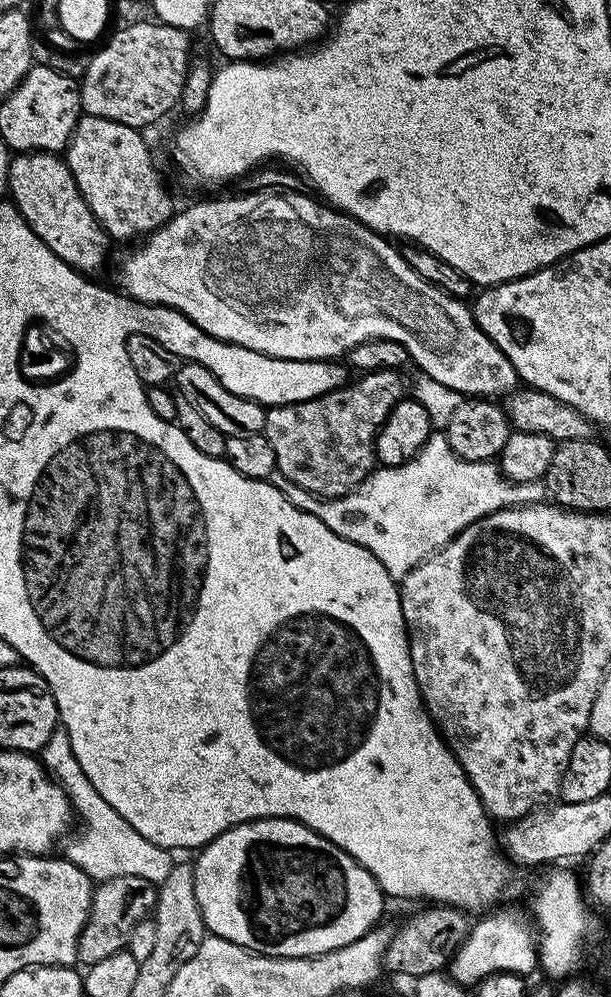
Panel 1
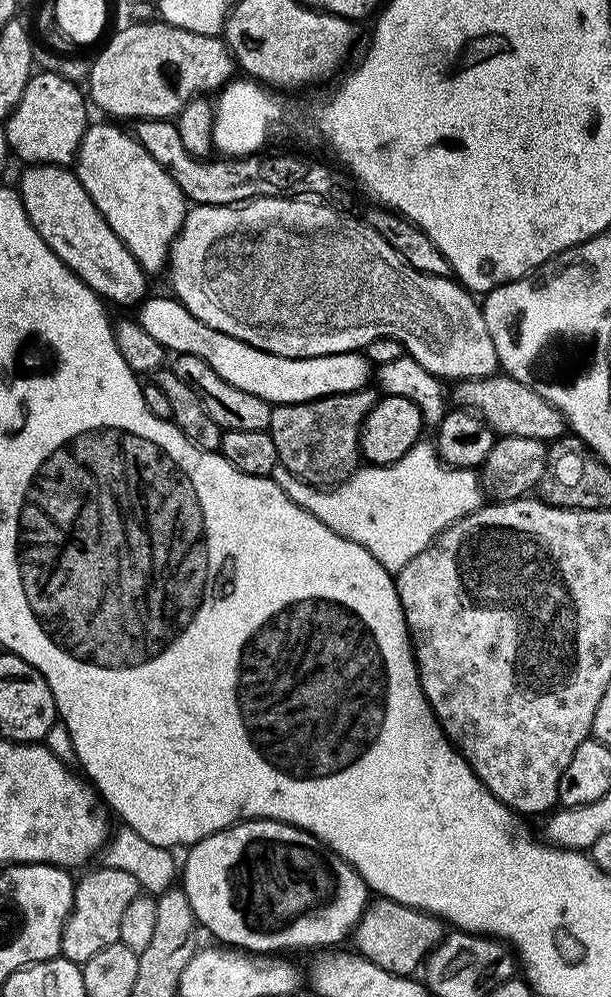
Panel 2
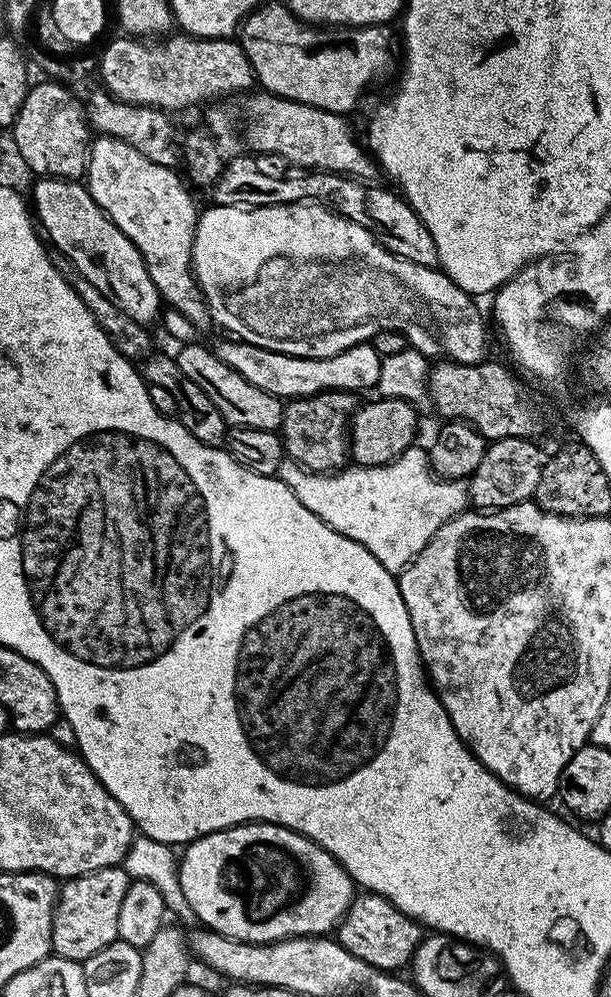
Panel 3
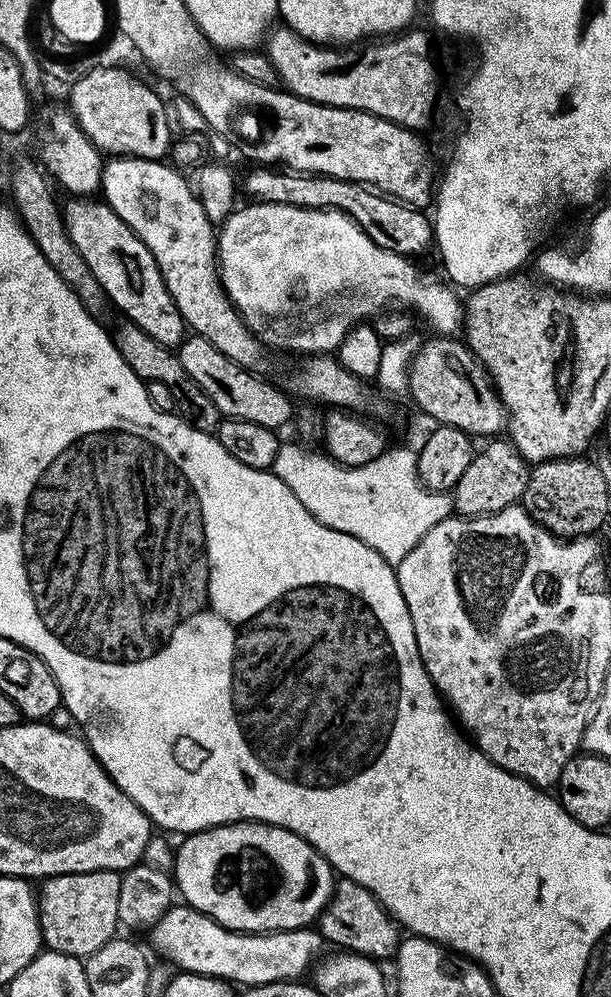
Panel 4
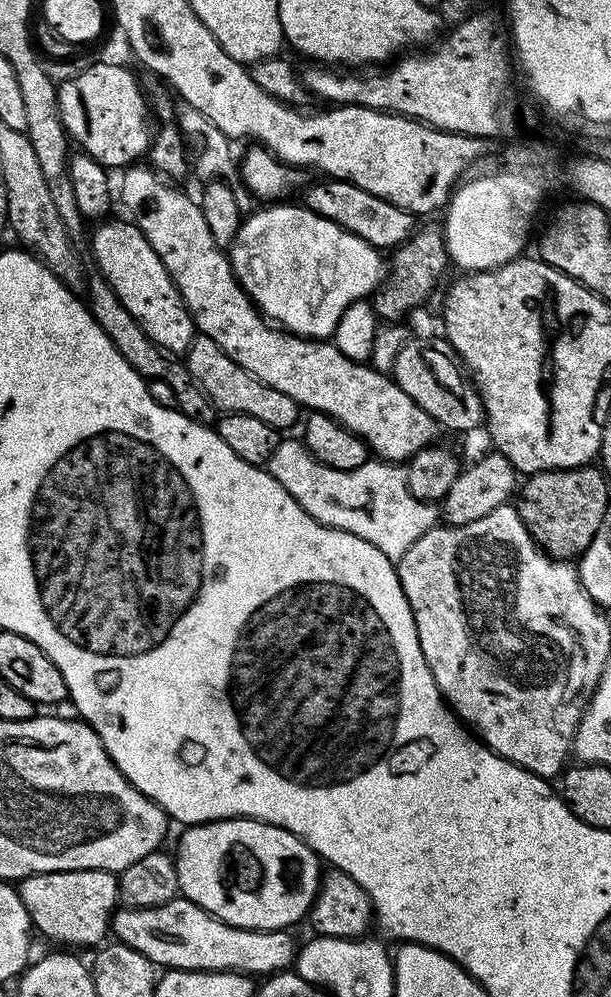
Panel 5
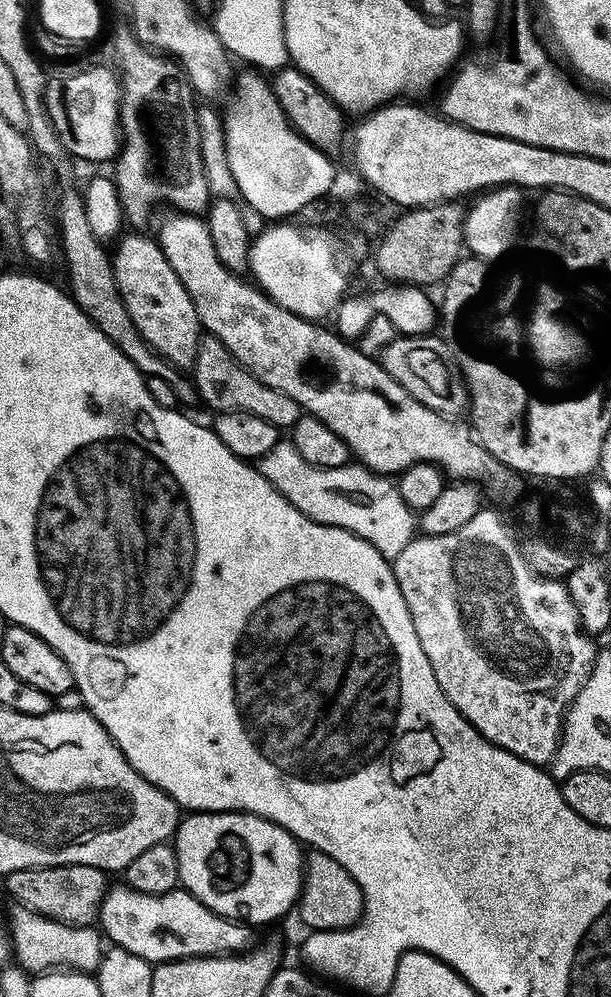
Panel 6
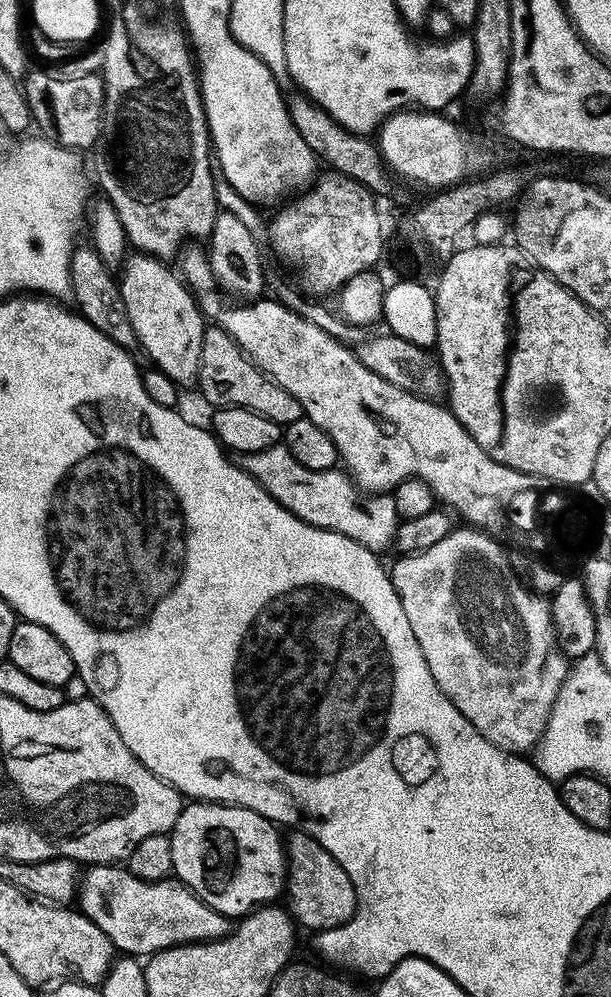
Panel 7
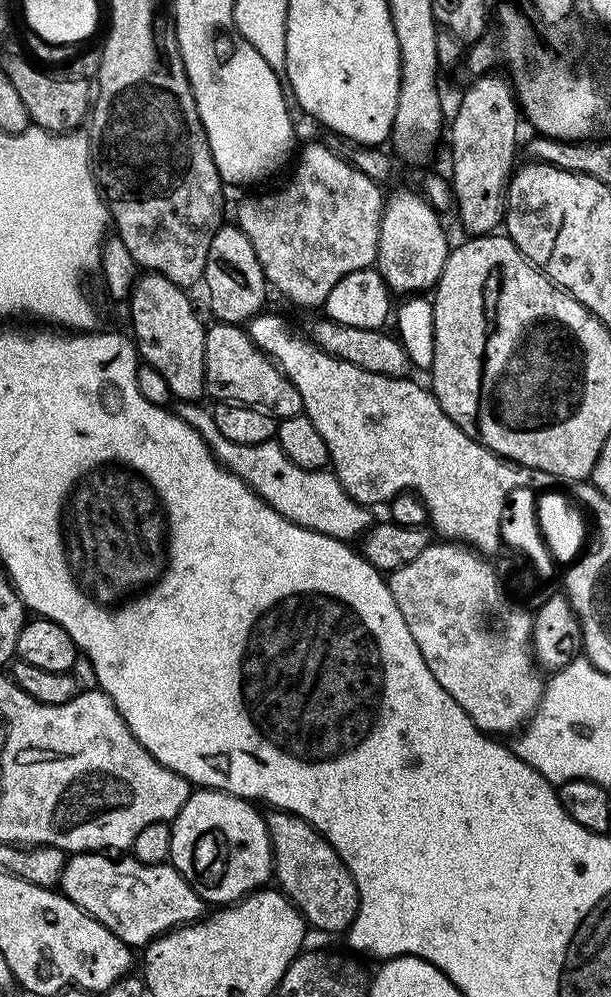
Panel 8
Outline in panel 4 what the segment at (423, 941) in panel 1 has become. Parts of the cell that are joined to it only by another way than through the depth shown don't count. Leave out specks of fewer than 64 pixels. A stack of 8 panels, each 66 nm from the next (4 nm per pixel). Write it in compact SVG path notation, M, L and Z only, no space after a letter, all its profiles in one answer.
M340 878L335 881L332 898L323 913L323 920L324 925L319 926L318 932L325 941L337 944L337 949L384 962L387 956L388 959L395 957L396 950L400 947L402 932L396 921L389 916L373 892L353 880Z

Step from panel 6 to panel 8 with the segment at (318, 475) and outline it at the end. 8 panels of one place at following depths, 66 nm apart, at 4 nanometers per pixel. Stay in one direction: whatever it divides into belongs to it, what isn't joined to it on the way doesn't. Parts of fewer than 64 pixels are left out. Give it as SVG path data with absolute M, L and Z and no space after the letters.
M180 402L175 405L174 411L207 442L208 449L212 451L213 456L229 472L234 473L242 482L246 482L248 487L255 490L256 495L261 496L278 514L282 514L282 518L286 518L311 532L317 532L323 536L333 536L335 540L345 542L352 542L352 539L355 541L368 531L374 520L374 517L368 513L371 511L354 498L350 498L350 494L346 494L346 490L338 482L335 472L331 470L302 470L302 466L294 466L294 462L290 462L290 458L286 458L286 454L282 454L280 447L272 440L262 442L258 446L242 446L238 442L230 442L230 438L222 438L218 426L214 426L211 411L207 407L199 408L200 406L196 402Z

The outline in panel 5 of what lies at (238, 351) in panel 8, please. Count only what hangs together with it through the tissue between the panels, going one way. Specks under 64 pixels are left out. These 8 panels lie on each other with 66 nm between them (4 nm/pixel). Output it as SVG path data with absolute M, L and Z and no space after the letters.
M199 334L193 336L186 353L186 363L192 377L199 382L200 389L221 413L251 414L261 422L266 422L266 426L274 426L277 430L285 430L284 428L290 427L296 419L296 423L301 419L302 409L294 402L294 398L282 394L282 390L266 386L261 380L242 370L242 366L230 359L218 346L218 342L214 342L214 338Z

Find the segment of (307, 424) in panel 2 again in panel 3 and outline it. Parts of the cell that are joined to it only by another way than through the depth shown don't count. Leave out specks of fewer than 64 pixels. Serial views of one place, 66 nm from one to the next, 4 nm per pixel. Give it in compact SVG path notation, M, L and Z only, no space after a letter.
M336 392L334 398L336 404L328 396L304 396L293 404L291 401L282 427L282 440L287 447L288 444L292 447L289 448L291 455L317 466L331 461L335 452L337 461L349 459L348 425L358 407L358 396L354 392Z

